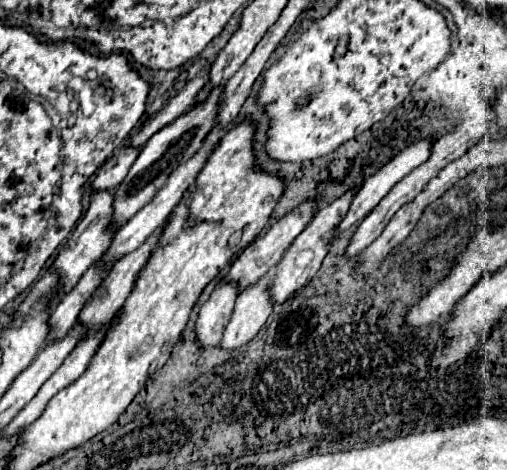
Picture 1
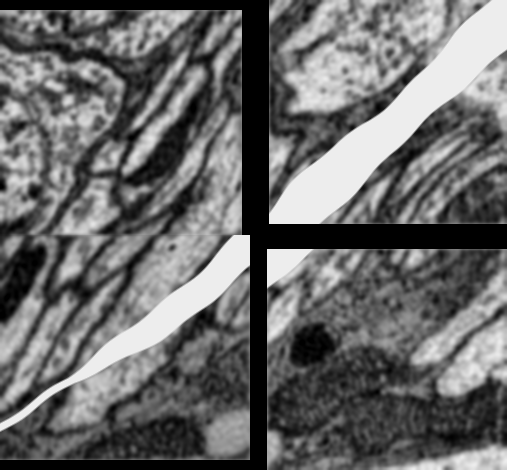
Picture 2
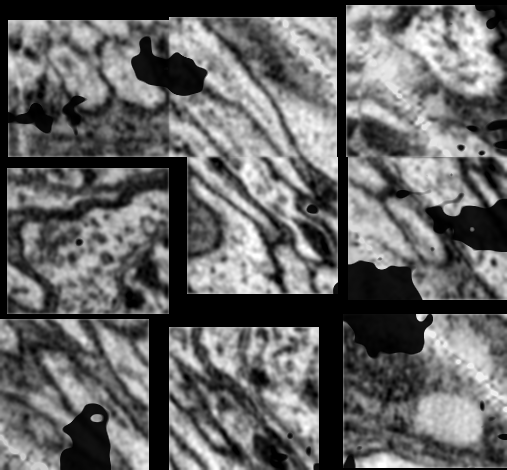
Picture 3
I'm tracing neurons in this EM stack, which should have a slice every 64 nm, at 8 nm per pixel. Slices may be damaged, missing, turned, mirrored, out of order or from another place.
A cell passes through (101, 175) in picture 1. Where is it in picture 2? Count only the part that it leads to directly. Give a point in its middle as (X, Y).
(106, 158)

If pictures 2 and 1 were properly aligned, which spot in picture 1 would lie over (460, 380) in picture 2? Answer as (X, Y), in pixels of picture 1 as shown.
(443, 355)

